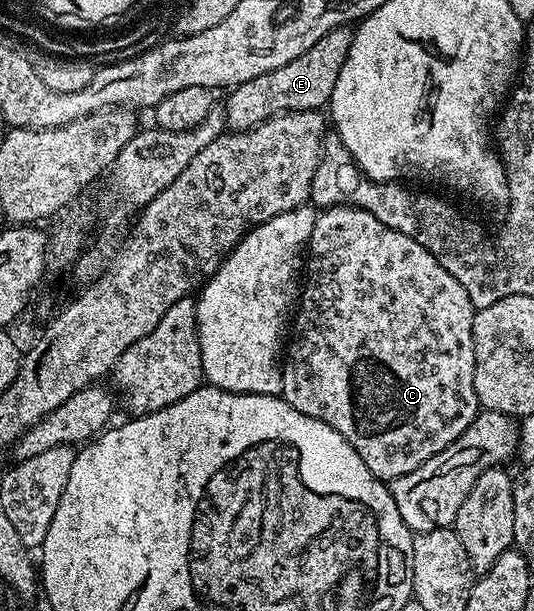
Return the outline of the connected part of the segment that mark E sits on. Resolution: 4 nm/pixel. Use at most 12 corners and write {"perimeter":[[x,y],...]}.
{"perimeter":[[353,33],[325,34],[285,66],[236,85],[226,125],[328,105]]}

